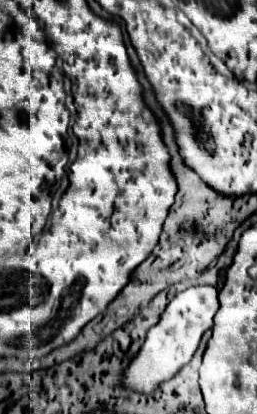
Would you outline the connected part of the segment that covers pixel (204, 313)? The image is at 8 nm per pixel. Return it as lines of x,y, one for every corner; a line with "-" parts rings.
190,287
178,293
166,311
160,317
160,323
148,331
144,347
138,355
130,361
124,373
124,387
138,391
138,393
152,393
156,387
168,379
172,379
194,355
198,349
200,337
204,331
212,327
212,319
218,311
218,297
214,287

